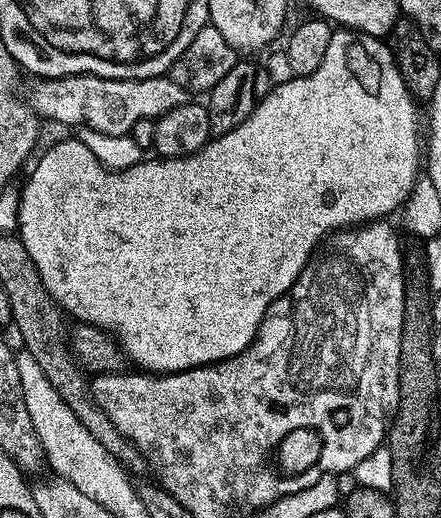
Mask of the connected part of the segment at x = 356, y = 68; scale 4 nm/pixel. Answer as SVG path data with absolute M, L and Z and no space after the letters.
M350 30L334 31L331 46L327 46L327 54L319 70L310 76L288 79L278 88L270 87L267 95L258 99L253 113L242 124L235 126L235 130L210 139L195 154L153 160L145 158L130 168L110 170L89 154L89 148L83 146L80 138L61 140L38 158L37 165L29 172L25 189L20 189L19 238L23 246L27 246L27 254L31 254L35 270L39 270L43 286L47 286L49 293L72 319L74 316L74 321L93 324L117 336L126 355L141 367L138 369L149 374L186 372L188 368L201 368L204 364L217 364L237 356L257 337L259 326L272 304L280 296L293 291L305 265L318 251L317 243L325 235L328 237L354 226L384 221L404 205L405 199L417 185L423 172L423 116L417 113L418 101L401 77L393 49L384 39Z

